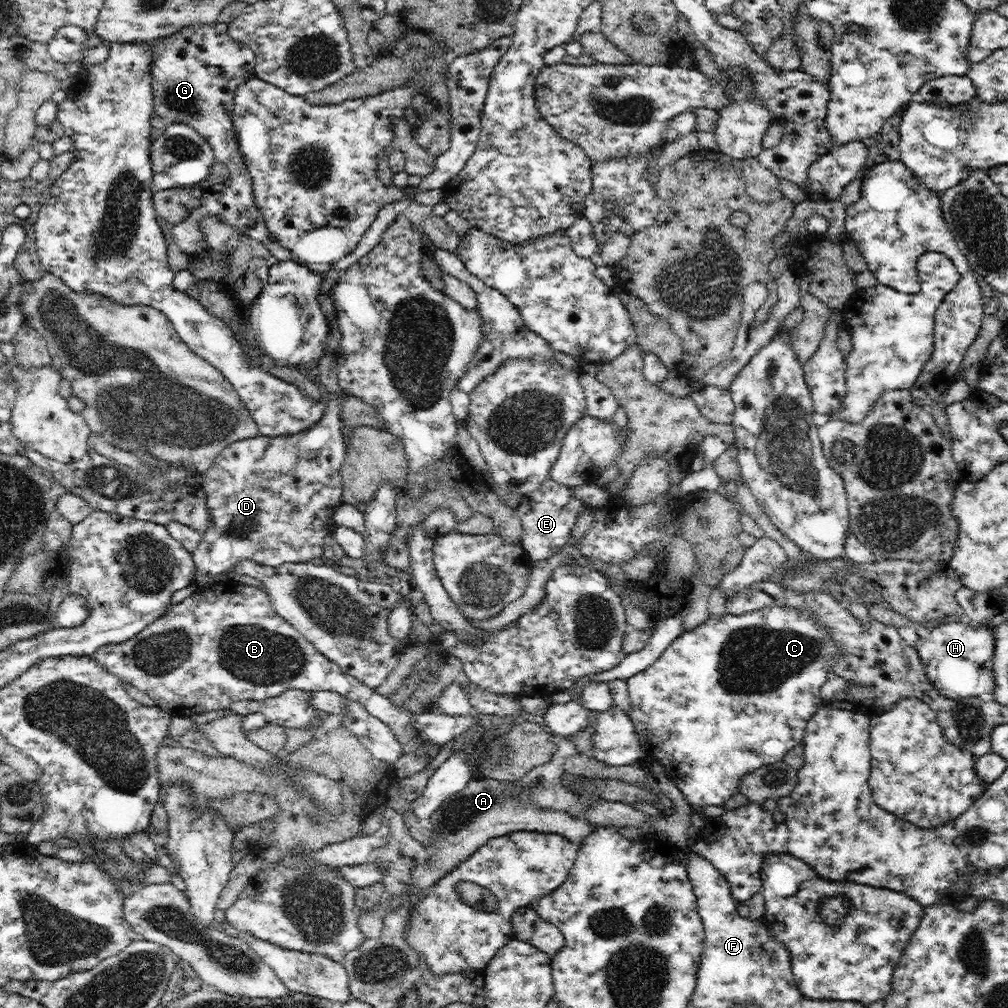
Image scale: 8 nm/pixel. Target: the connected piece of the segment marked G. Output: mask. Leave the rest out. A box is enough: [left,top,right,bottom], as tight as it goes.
[151,24,291,261]

